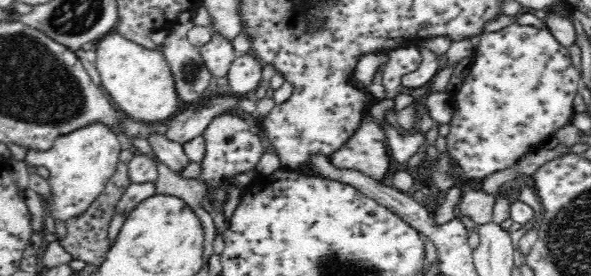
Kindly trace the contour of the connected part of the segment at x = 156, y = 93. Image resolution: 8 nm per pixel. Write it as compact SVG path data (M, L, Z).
M115 31L97 40L93 49L104 91L126 116L145 123L167 122L183 109L178 103L172 70L161 51L145 48Z

